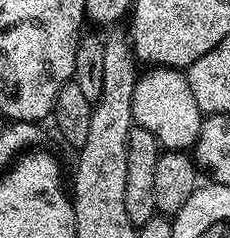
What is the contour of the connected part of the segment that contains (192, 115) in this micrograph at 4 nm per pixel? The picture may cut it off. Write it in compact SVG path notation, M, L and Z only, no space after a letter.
M154 68L150 72L147 75L142 74L135 85L134 124L152 131L164 150L188 152L196 148L203 112L195 101L195 93L191 93L188 74L176 68Z

